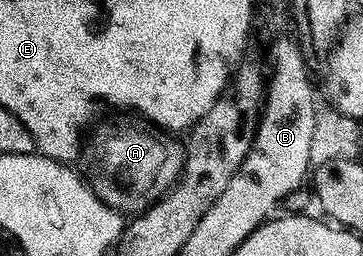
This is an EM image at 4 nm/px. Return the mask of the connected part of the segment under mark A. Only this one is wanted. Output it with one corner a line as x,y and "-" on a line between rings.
108,122
100,127
97,125
91,131
92,139
89,142
87,139
82,150
83,161
88,161
88,185
111,210
119,210
124,216
135,216
147,210
153,202
157,202
162,195
172,189
172,185
184,169
184,146
176,143
171,133
148,124
140,125
144,126
135,126
132,122

